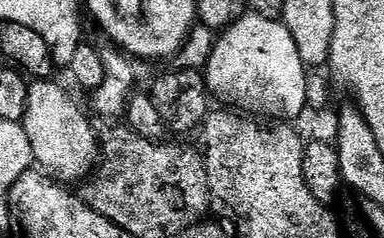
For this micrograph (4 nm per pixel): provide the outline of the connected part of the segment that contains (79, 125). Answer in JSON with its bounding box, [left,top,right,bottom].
[21,81,99,184]

